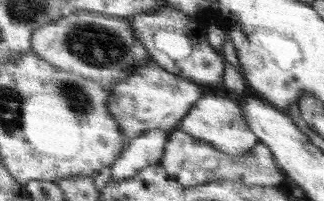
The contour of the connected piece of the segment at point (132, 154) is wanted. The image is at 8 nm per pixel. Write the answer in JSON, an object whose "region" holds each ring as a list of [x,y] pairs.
{"region":[[[149,130],[132,139],[121,157],[111,166],[112,178],[133,178],[147,166],[160,162],[167,142],[167,133],[163,130]]]}

